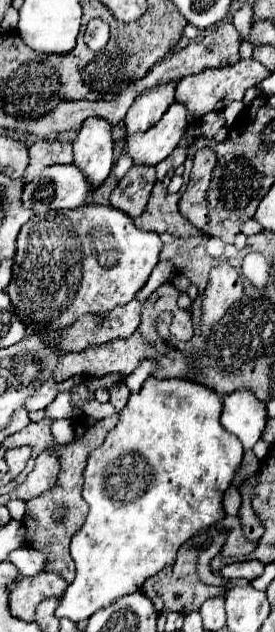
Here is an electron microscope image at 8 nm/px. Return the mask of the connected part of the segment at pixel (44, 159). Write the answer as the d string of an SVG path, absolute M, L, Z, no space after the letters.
M39 140L29 146L29 166L23 174L25 182L31 182L43 168L53 164L73 164L69 140Z

